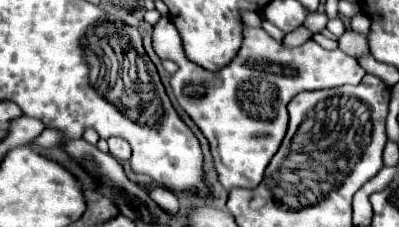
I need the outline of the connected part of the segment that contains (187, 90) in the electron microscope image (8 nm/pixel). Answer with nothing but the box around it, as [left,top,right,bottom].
[153,17,365,191]

